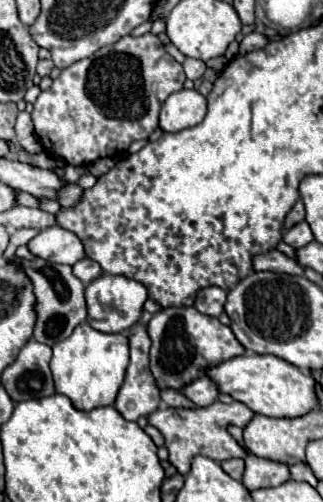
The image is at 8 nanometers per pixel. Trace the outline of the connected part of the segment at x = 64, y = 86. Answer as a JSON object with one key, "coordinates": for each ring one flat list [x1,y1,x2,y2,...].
{"coordinates":[[149,32,149,34,143,34,143,36,139,36,139,38,135,38,135,36,123,36,119,42,109,44,109,46,103,46,103,48,99,48,99,52,95,52,95,54,91,54,91,56,87,56,87,58,75,62,75,64,71,64,69,68,61,70,59,78,53,80,51,88,39,94,39,98,37,98,35,104,33,104,33,112,31,112,33,126,35,126,35,134,37,134,41,146,43,146,43,150,45,150,47,154,51,154,51,156,55,156,55,158,61,158,61,160,65,160,67,164,73,164,73,166,89,166,91,162,95,162,95,160,99,160,99,158,103,158,103,156,111,156,111,158,113,158,115,154,123,154,123,152,129,148,131,142,135,142,135,140,147,140,147,138,151,136,151,132,153,132,153,130,157,128,157,124,159,124,159,110,161,110,161,104,165,102,165,98,167,98,169,94,177,92,177,90,183,90,183,82,185,82,183,66,173,60,173,56,165,50,165,46,161,44,161,40,159,40,155,34]]}

